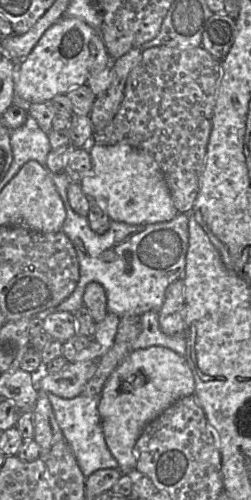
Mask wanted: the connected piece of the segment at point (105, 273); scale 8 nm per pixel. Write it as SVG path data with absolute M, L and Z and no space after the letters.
M65 171L54 173L52 175L52 181L66 210L66 217L61 231L67 235L75 248L79 263L79 280L75 290L59 305L38 312L34 316L43 321L49 314L55 312L66 311L73 314L84 305L84 290L86 285L90 282L98 282L102 285L106 293L107 311L116 314L119 318L125 315L141 316L149 310L159 312L164 301L167 287L173 281L182 277L185 269L189 242L188 213L178 213L170 221L144 225L130 225L111 220L108 230L104 234L99 235L91 230L87 216L78 215L70 206L68 200L68 185L71 181Z

